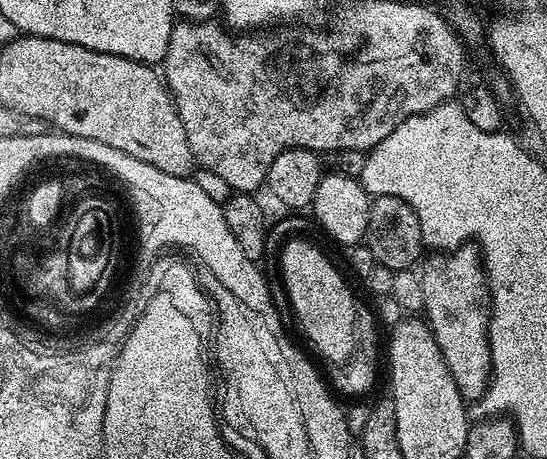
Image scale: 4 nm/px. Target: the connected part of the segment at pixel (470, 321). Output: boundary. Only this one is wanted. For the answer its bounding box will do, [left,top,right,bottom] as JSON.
[424,244,492,403]

